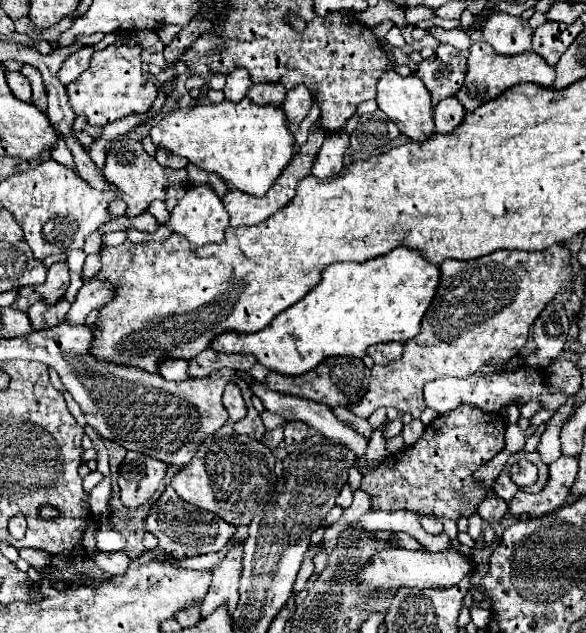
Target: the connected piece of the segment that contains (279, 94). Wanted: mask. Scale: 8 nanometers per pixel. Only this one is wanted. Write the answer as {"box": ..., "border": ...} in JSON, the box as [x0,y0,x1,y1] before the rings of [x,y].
{"box":[247,83,285,107],"border":[[[265,83],[265,85],[253,85],[247,91],[247,97],[257,103],[257,105],[273,105],[273,107],[283,107],[285,101],[285,89],[281,85]]]}

